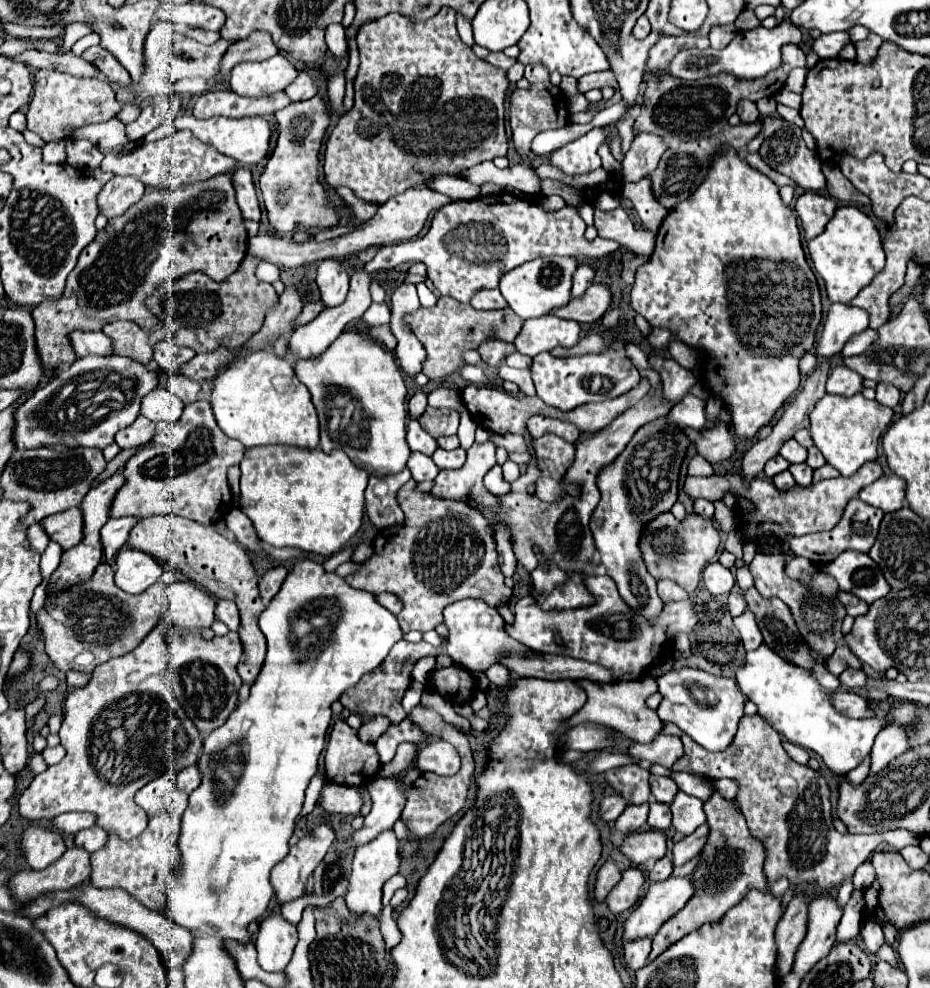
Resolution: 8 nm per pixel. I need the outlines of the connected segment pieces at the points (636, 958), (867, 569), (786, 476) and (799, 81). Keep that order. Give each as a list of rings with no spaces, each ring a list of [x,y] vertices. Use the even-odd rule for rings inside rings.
[[[643,937],[643,939],[635,939],[635,941],[625,943],[623,945],[623,957],[625,957],[627,967],[633,969],[633,971],[645,967],[647,965],[649,951],[651,951],[651,939],[649,937]]]
[[[843,551],[835,561],[823,565],[823,573],[835,577],[841,591],[855,593],[863,601],[877,601],[889,593],[879,565],[861,551]]]
[[[783,471],[783,473],[775,475],[775,477],[773,477],[773,483],[775,483],[775,487],[781,489],[781,491],[787,491],[787,489],[793,489],[793,487],[795,487],[795,479],[793,479],[793,475],[791,475],[789,471]]]
[[[806,68],[793,69],[787,78],[784,88],[791,92],[801,94],[804,89],[807,73],[808,70]]]

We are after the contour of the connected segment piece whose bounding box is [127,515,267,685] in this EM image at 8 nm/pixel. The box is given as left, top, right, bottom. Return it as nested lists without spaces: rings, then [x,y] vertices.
[[[151,515],[151,517],[139,519],[135,523],[135,527],[131,529],[127,543],[133,549],[145,551],[161,561],[167,561],[171,567],[175,567],[187,579],[195,581],[197,585],[207,587],[207,591],[211,591],[219,599],[229,599],[229,601],[237,603],[239,613],[241,613],[239,637],[243,641],[243,657],[237,665],[237,671],[245,685],[253,685],[257,675],[261,673],[267,645],[265,645],[265,637],[257,625],[257,619],[263,613],[265,605],[259,597],[257,575],[249,561],[247,551],[241,549],[239,543],[229,541],[225,535],[221,535],[213,525],[201,525],[197,521],[175,517],[175,515]]]

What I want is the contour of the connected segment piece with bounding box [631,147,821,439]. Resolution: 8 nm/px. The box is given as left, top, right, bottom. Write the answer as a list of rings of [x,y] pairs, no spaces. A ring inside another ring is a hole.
[[[725,147],[723,153],[713,159],[713,165],[711,165],[705,181],[699,185],[699,189],[687,201],[681,201],[675,209],[671,209],[667,213],[667,217],[663,219],[663,223],[657,231],[653,255],[635,273],[635,283],[631,287],[631,305],[639,315],[643,315],[647,319],[647,323],[651,327],[669,329],[673,337],[677,337],[679,341],[683,341],[685,345],[693,347],[695,351],[699,351],[703,355],[703,359],[705,359],[703,387],[709,391],[711,397],[721,401],[723,409],[731,415],[731,425],[733,425],[733,433],[737,439],[753,439],[753,435],[757,435],[757,431],[761,427],[769,425],[773,415],[799,389],[799,383],[801,383],[799,359],[815,347],[815,335],[817,335],[817,327],[821,323],[821,297],[819,297],[817,279],[805,261],[805,253],[801,247],[801,235],[799,235],[799,227],[797,227],[797,219],[795,219],[793,211],[781,201],[777,185],[763,173],[751,169],[729,147]]]

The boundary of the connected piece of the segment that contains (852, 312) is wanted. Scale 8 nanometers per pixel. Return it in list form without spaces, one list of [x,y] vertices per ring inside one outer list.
[[[833,303],[823,327],[823,337],[817,343],[817,355],[831,357],[841,353],[843,345],[865,329],[869,329],[869,313],[865,309]]]

